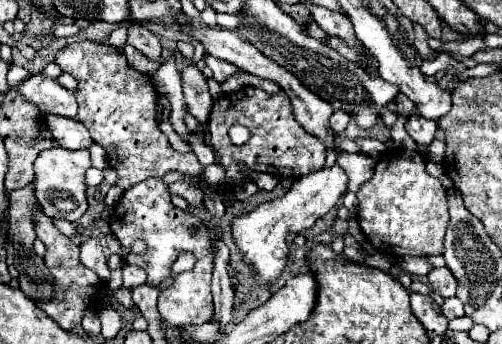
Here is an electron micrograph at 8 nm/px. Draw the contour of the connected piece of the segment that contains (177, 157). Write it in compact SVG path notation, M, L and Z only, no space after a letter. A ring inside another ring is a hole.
M82 41L64 47L56 57L60 69L78 81L78 89L74 89L78 101L76 119L82 121L88 127L92 139L106 149L108 163L112 169L116 169L118 185L122 189L128 189L130 185L136 185L148 177L164 177L172 171L180 171L182 175L194 179L204 175L204 167L196 155L174 151L166 135L158 129L154 119L158 92L150 77L128 65L122 51L106 43Z

